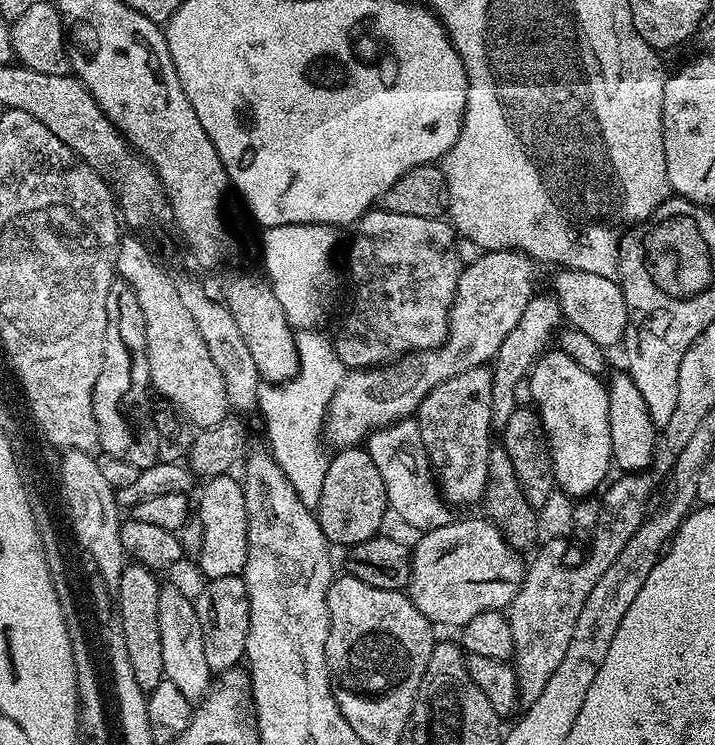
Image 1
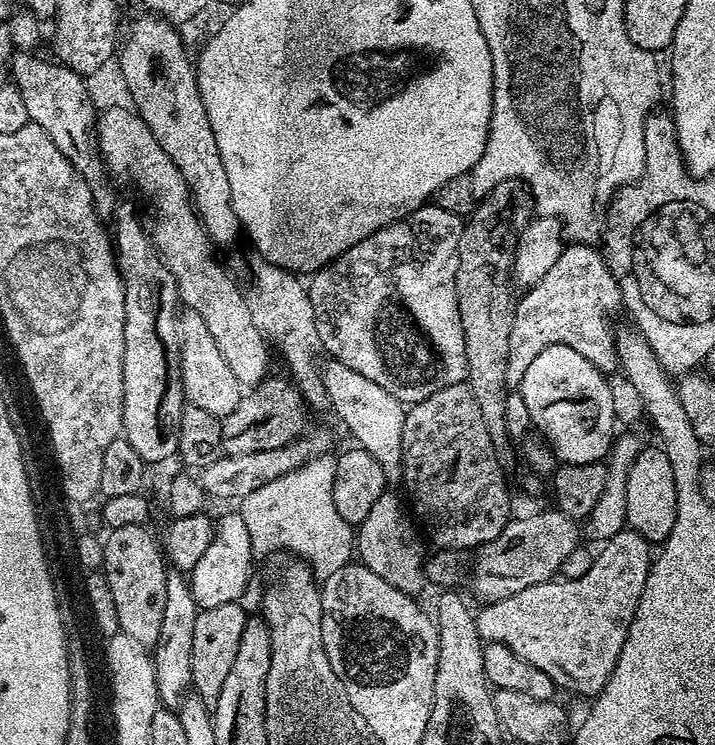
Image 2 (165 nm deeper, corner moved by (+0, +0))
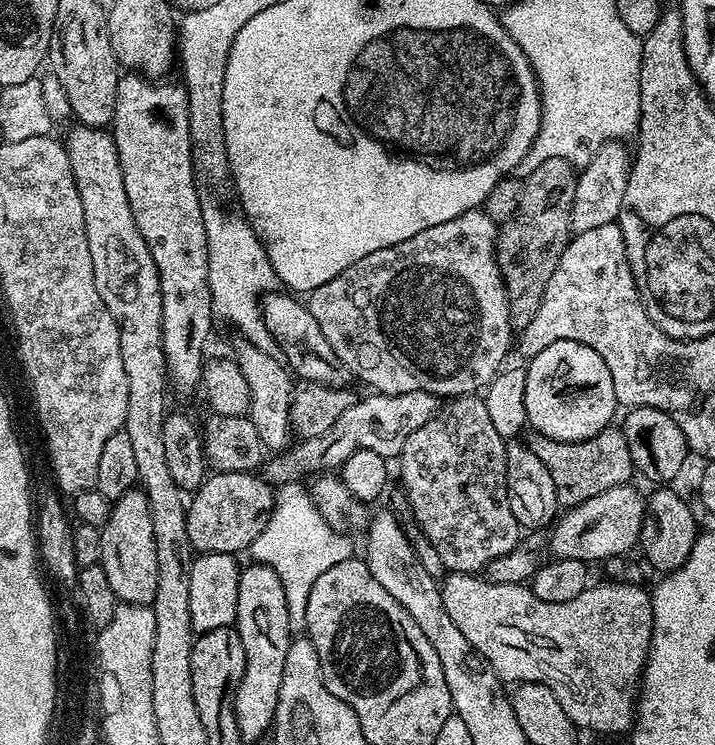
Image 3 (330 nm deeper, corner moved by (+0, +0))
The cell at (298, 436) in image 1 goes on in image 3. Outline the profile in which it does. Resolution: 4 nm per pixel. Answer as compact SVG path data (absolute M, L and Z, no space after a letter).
M303 483L279 485L272 513L268 515L266 526L258 538L254 538L250 545L250 553L255 563L270 566L270 570L278 574L282 590L286 590L286 610L293 633L305 631L306 602L310 602L310 590L314 590L314 582L318 582L318 578L322 578L330 566L338 566L338 562L353 559L352 540L351 535L334 531L326 518L318 514L318 506L312 501L311 491Z

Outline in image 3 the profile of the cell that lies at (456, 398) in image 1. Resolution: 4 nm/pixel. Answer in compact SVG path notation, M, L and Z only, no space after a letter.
M479 395L453 396L438 409L426 426L418 426L398 457L402 491L408 497L411 519L433 543L449 573L480 574L494 558L510 554L522 539L522 527L508 505L506 442L494 430L486 402Z

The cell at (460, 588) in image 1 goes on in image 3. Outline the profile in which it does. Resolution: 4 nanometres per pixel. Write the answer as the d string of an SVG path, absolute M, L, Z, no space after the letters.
M635 483L619 484L613 486L611 490L606 490L603 494L594 494L594 498L586 498L578 506L567 509L551 525L550 532L550 552L555 559L574 558L585 562L605 562L613 556L627 557L631 548L635 549L640 543L640 526L644 523L644 513L646 511L646 496L642 491L635 488Z

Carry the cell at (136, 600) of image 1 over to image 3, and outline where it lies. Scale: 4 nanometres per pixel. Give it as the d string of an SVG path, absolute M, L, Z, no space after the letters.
M139 486L132 487L128 492L122 494L112 504L112 509L108 515L108 521L104 523L103 528L100 529L101 534L101 558L100 565L102 570L106 570L106 578L110 582L110 590L114 590L117 601L121 604L147 604L151 605L154 594L158 594L158 550L154 550L154 522L150 522L150 506L148 505L148 499L144 493L143 488Z

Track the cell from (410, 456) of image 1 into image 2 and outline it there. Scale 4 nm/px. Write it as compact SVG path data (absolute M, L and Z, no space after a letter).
M328 358L323 361L322 375L326 394L330 398L330 409L342 423L348 427L348 432L353 436L355 443L364 448L382 466L382 474L385 481L399 481L404 475L402 466L402 426L404 425L404 413L406 405L382 390L370 378L358 374L358 370L350 370L342 362Z

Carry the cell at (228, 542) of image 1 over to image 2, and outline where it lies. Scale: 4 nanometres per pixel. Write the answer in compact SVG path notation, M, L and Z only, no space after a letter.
M232 510L221 520L217 519L212 529L210 546L206 546L198 566L194 566L190 573L197 609L243 601L244 591L252 580L252 560L254 561L254 553L250 542L250 530L246 530L246 522L240 517L239 511Z

